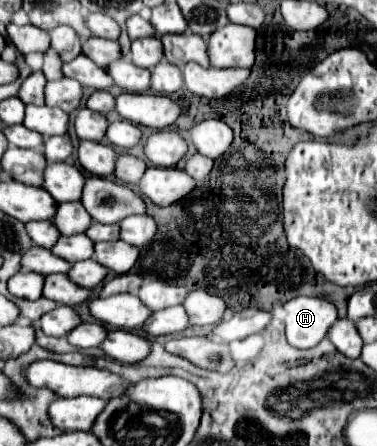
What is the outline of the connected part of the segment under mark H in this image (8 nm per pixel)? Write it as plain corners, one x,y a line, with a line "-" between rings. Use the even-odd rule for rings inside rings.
297,296
283,304
285,336
295,348
317,346
331,324
337,320
337,308
323,298

